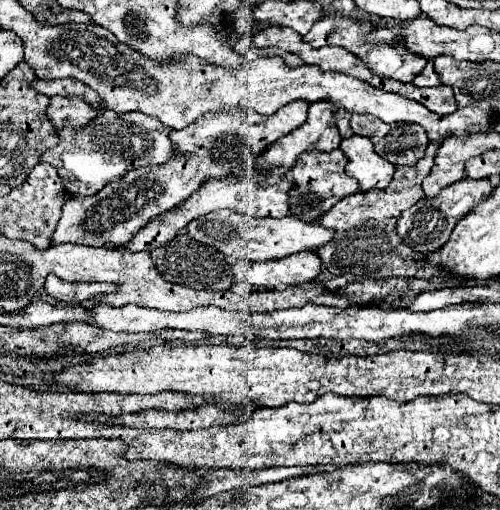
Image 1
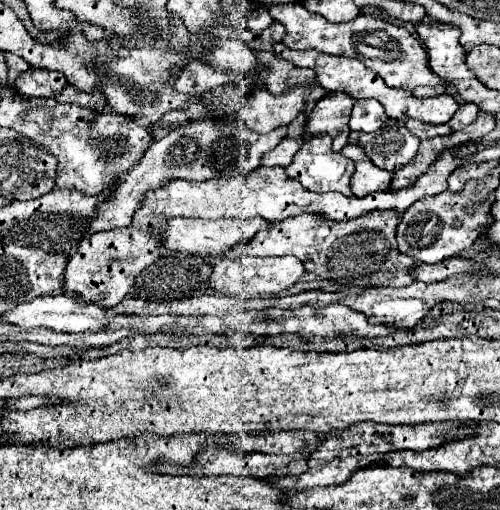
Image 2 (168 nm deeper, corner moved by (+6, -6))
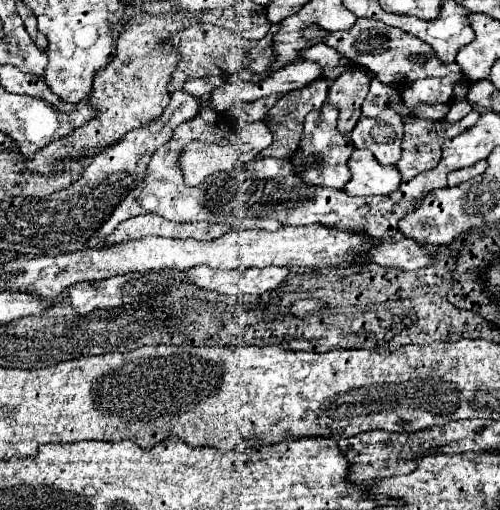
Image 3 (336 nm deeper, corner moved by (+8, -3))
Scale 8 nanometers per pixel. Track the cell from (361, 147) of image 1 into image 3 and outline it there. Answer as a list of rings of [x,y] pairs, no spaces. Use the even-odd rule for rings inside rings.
[[[353,149],[349,157],[351,181],[345,185],[345,193],[353,197],[385,195],[399,187],[401,175],[393,165],[381,165],[367,149]]]

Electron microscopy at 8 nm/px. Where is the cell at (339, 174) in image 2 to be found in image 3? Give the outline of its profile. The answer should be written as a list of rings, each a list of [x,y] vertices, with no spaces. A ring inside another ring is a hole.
[[[323,105],[321,109],[311,111],[305,119],[303,137],[301,137],[297,153],[301,153],[301,161],[305,161],[305,157],[315,157],[315,155],[317,155],[317,161],[313,161],[313,165],[305,165],[305,169],[301,169],[301,165],[297,165],[297,161],[291,159],[293,169],[297,169],[297,177],[301,177],[301,181],[305,181],[307,185],[343,189],[351,177],[349,167],[347,167],[347,159],[353,151],[353,145],[351,143],[339,143],[339,141],[351,141],[351,139],[337,133],[337,109],[333,105]]]

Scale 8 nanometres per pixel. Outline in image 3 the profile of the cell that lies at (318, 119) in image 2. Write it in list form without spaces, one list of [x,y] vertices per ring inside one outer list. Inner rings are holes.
[[[353,69],[337,77],[329,91],[327,91],[327,101],[331,105],[337,105],[339,109],[339,119],[337,119],[337,129],[341,135],[349,135],[355,127],[355,123],[361,117],[361,103],[369,91],[373,75],[367,69]]]

